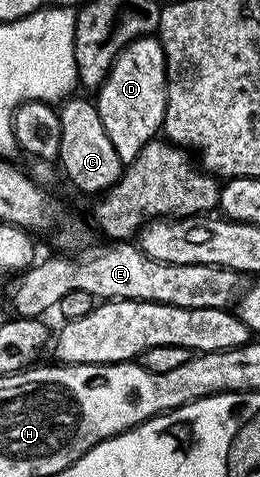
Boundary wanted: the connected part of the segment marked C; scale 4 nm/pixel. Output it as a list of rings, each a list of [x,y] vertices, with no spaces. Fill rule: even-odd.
[[[70,97],[61,104],[60,117],[60,153],[57,162],[62,163],[70,183],[78,191],[91,197],[101,196],[118,183],[124,174],[124,165],[120,157],[116,157],[116,149],[112,141],[108,141],[108,133],[104,133],[104,121],[100,121],[100,113],[93,102],[79,97]]]

